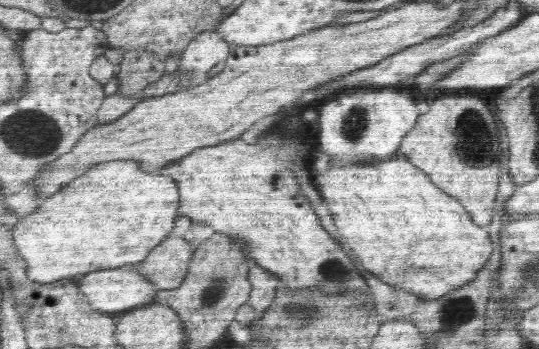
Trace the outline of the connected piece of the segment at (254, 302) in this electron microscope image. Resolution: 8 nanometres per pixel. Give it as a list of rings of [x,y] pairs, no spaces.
[[[255,263],[251,264],[248,279],[252,286],[248,303],[255,309],[252,326],[256,327],[262,318],[264,310],[267,310],[272,303],[276,290],[284,289],[285,285],[276,274],[270,273]]]

